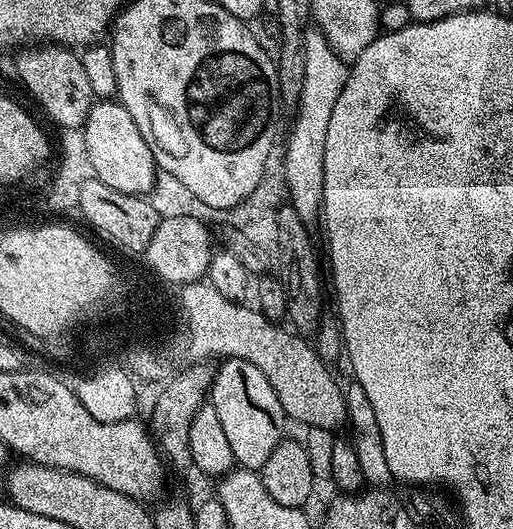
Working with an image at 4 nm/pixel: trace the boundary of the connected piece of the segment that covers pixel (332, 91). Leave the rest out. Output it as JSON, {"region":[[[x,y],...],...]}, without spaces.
{"region":[[[309,29],[305,32],[306,77],[303,78],[303,91],[297,112],[292,116],[289,136],[285,139],[283,162],[279,168],[283,176],[284,190],[289,190],[288,206],[299,213],[307,225],[318,222],[323,208],[323,185],[325,184],[325,150],[327,149],[327,124],[331,122],[331,112],[335,110],[335,101],[344,89],[349,76],[346,60],[341,59],[331,49],[320,31]]]}

